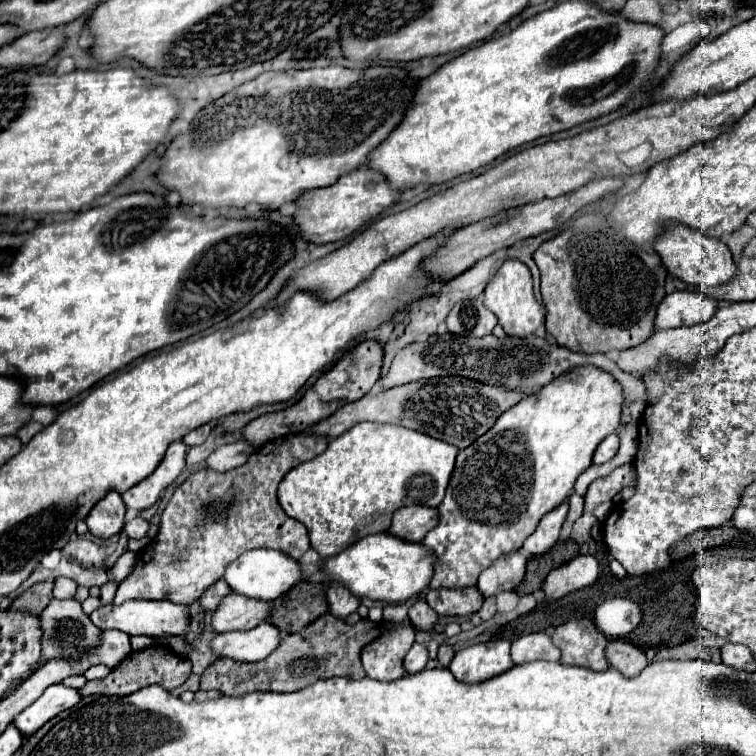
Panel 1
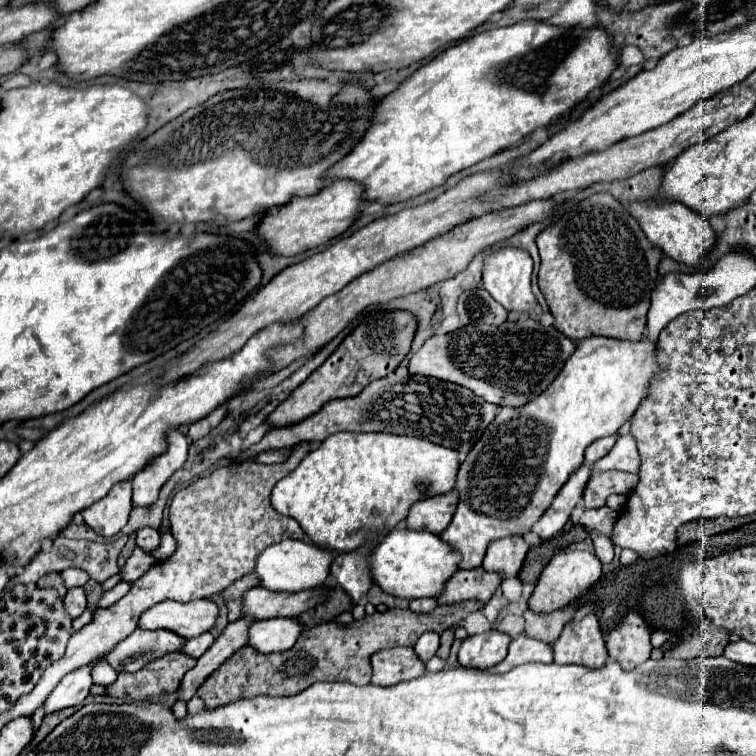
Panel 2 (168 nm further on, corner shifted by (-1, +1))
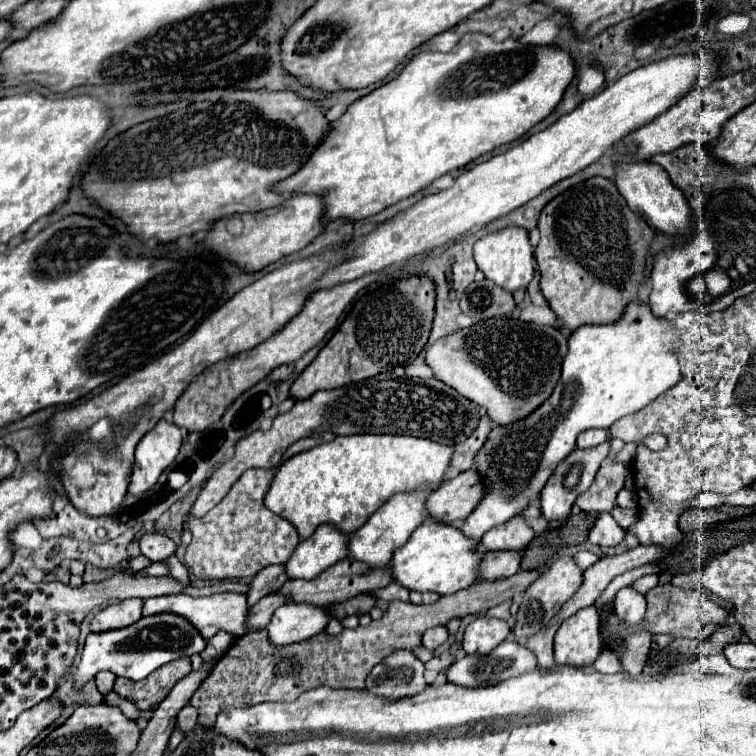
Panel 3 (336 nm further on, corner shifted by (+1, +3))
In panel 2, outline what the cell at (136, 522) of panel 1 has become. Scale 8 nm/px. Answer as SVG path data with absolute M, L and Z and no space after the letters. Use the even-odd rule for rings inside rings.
M143 527L137 531L137 547L141 547L145 553L151 553L159 547L161 543L161 535L159 531L151 529L151 527Z

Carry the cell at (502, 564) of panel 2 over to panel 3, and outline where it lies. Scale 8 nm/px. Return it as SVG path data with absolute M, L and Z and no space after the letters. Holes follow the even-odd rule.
M517 515L515 519L509 519L509 523L487 531L481 539L481 545L485 551L523 551L533 537L533 529L525 525L521 515Z

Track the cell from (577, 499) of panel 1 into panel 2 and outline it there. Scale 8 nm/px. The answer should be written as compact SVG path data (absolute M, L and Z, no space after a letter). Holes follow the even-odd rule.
M603 507L603 509L587 509L587 511L581 515L579 523L581 523L587 531L597 531L597 533L601 533L601 535L605 535L605 537L611 537L617 517L619 517L619 515L617 515L615 511L611 511L611 509L607 509L607 507Z

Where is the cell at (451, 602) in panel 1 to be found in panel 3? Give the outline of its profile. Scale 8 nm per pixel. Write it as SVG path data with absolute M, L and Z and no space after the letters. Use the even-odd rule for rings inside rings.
M513 551L485 553L479 565L477 581L497 581L511 577L519 571L519 563L521 563L521 553L513 553Z

